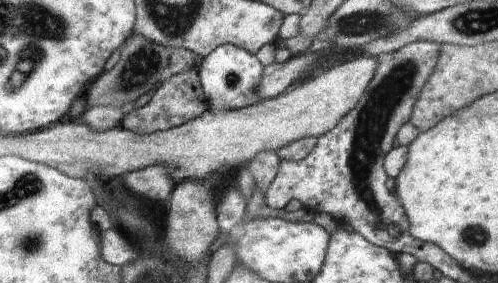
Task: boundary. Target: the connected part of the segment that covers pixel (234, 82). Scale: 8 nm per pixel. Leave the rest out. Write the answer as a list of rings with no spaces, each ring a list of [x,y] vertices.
[[[221,44],[209,56],[202,58],[197,68],[210,106],[220,110],[234,110],[246,108],[260,100],[258,83],[262,80],[264,69],[257,57],[247,50],[233,44]]]

